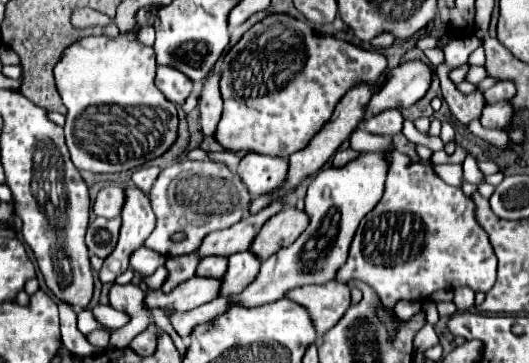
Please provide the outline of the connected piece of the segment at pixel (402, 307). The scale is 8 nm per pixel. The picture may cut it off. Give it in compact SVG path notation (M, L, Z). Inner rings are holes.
M399 301L395 305L395 315L403 321L409 321L411 317L415 317L419 311L421 311L421 303L419 301Z

